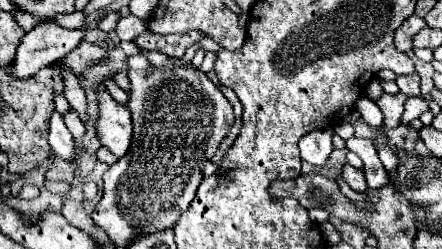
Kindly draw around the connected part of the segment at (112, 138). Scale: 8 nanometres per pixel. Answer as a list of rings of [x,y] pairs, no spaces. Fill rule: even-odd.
[[[98,84],[94,92],[98,98],[98,108],[100,108],[100,114],[94,126],[96,138],[100,140],[100,146],[108,148],[112,154],[120,158],[130,148],[130,138],[132,138],[130,112],[124,104],[118,104],[110,96],[104,84]]]

